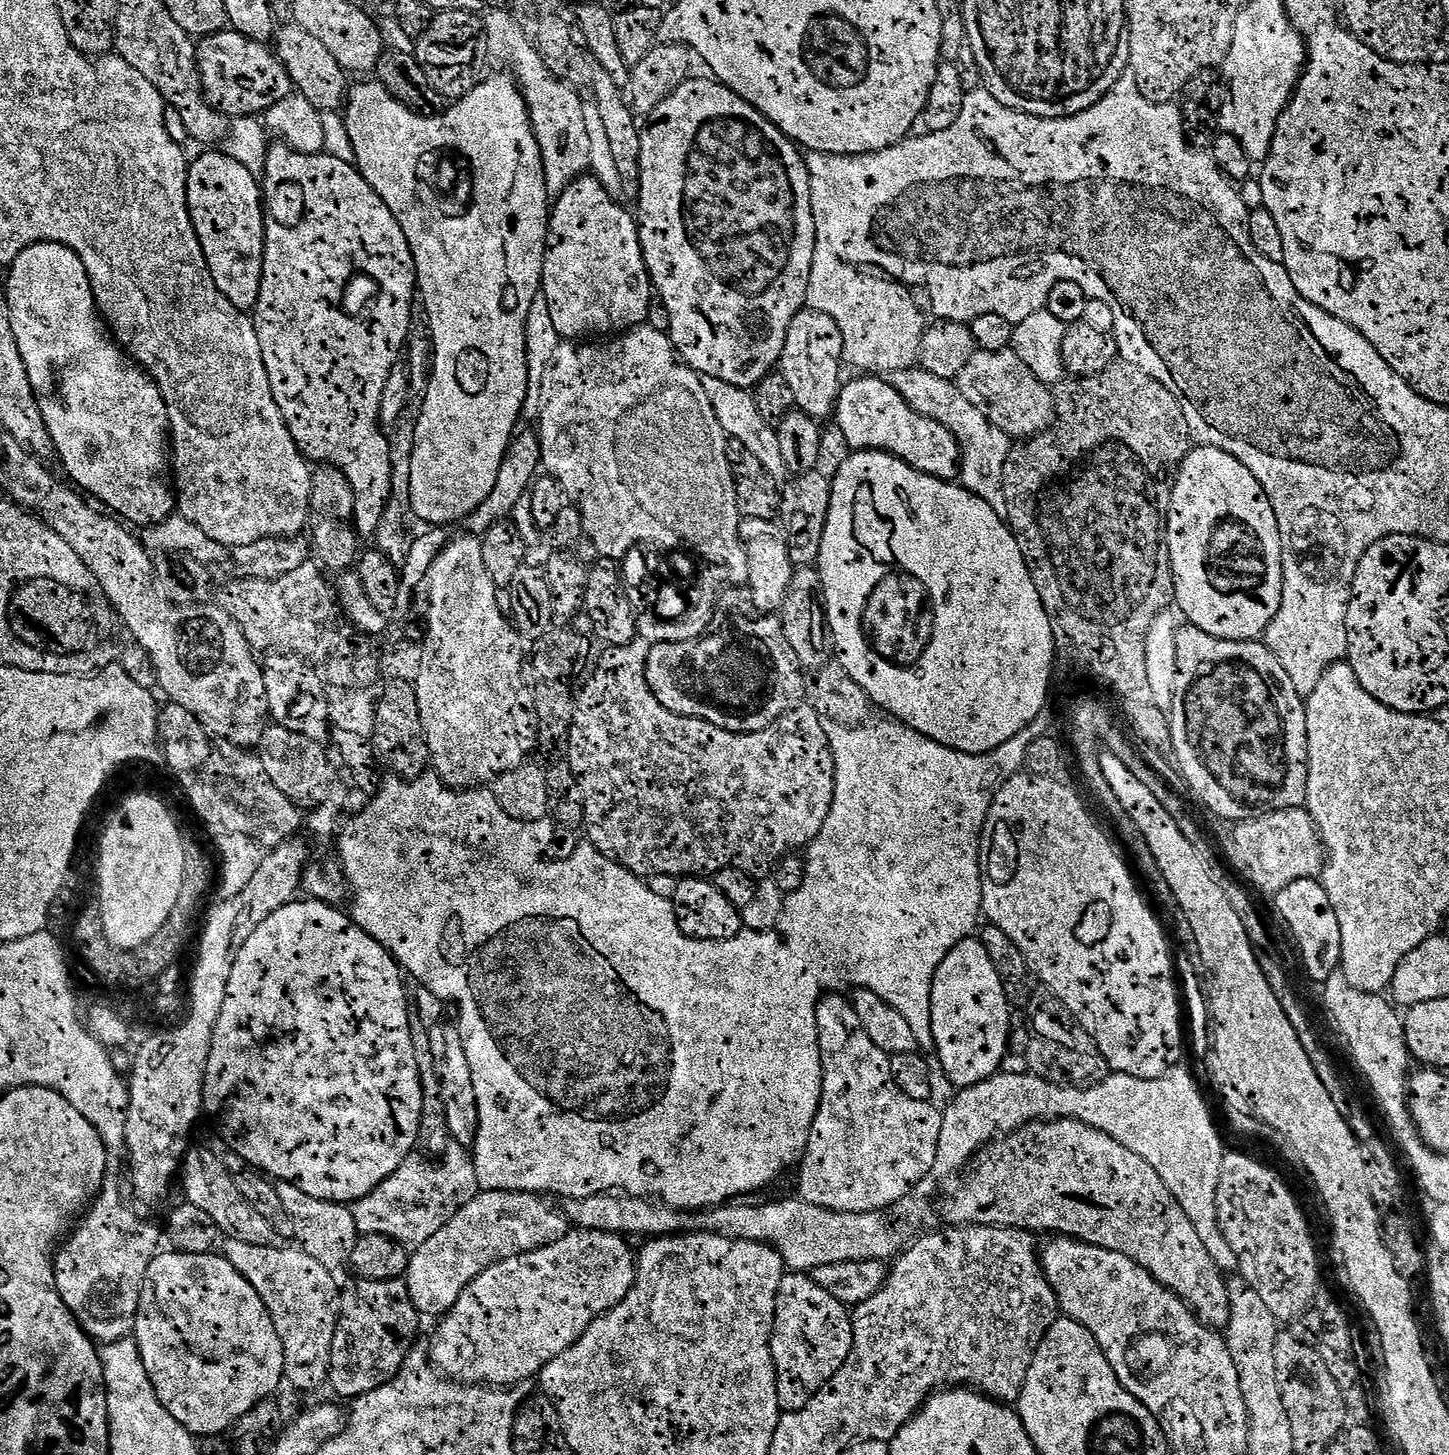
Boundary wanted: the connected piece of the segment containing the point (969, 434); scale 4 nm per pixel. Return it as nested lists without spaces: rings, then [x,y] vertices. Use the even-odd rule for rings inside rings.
[[[913,366],[891,373],[890,383],[896,387],[898,394],[914,411],[926,418],[934,418],[954,434],[960,447],[959,483],[970,494],[982,498],[990,510],[1007,517],[1006,490],[1004,489],[1004,467],[1008,453],[1012,451],[1013,441],[1002,430],[990,423],[986,414],[974,406],[974,402],[966,399],[966,394],[946,378],[938,378],[938,374],[930,374],[924,368]]]

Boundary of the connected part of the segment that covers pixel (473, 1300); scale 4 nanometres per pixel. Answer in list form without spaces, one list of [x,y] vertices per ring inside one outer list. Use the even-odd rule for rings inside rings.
[[[576,1228],[559,1236],[556,1240],[551,1240],[548,1244],[543,1244],[540,1248],[535,1248],[529,1252],[523,1252],[517,1256],[511,1256],[505,1260],[497,1260],[489,1268],[483,1268],[469,1284],[457,1294],[457,1298],[439,1317],[440,1325],[436,1328],[436,1333],[432,1336],[432,1352],[430,1360],[433,1365],[445,1377],[457,1382],[467,1382],[470,1384],[483,1384],[485,1386],[514,1386],[518,1380],[528,1380],[537,1375],[540,1369],[559,1352],[564,1352],[569,1344],[576,1339],[581,1326],[587,1325],[598,1313],[612,1307],[613,1303],[620,1300],[627,1292],[632,1291],[632,1283],[635,1280],[636,1262],[634,1252],[628,1249],[628,1244],[623,1235],[615,1232],[603,1232],[602,1230],[590,1230],[589,1228]]]

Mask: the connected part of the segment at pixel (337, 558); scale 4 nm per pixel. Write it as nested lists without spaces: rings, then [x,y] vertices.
[[[320,466],[312,473],[312,485],[308,498],[308,522],[307,527],[312,528],[310,535],[310,548],[315,559],[325,569],[353,567],[358,556],[356,540],[358,533],[352,519],[352,508],[356,505],[354,494],[350,490],[350,482],[337,468]]]

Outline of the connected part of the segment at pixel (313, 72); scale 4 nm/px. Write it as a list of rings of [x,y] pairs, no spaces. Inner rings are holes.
[[[286,20],[273,29],[272,46],[299,95],[309,99],[310,104],[320,111],[337,111],[341,107],[348,89],[346,70],[314,34],[308,33],[295,21]]]

